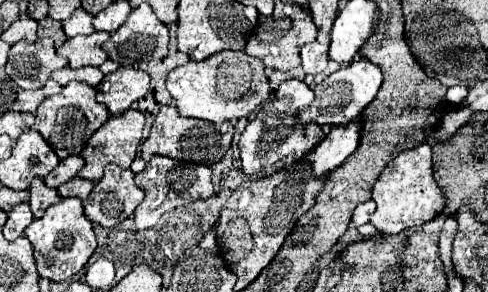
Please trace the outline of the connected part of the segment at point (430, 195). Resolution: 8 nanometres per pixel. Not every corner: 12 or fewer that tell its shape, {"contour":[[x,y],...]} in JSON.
{"contour":[[430,145],[378,177],[372,225],[400,233],[434,219],[444,195]]}

